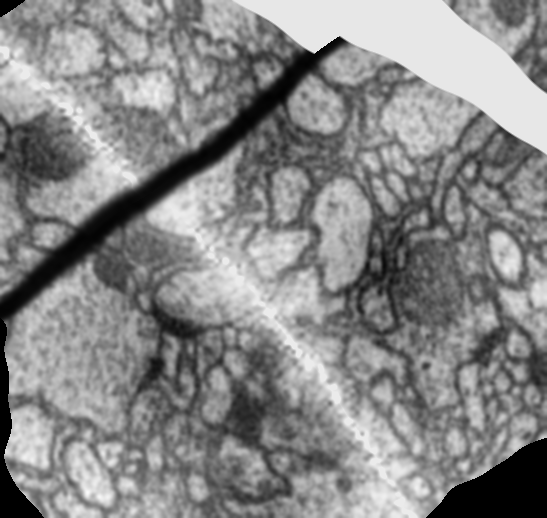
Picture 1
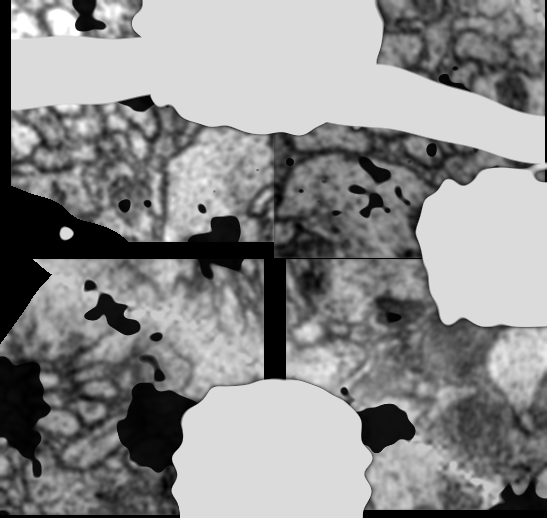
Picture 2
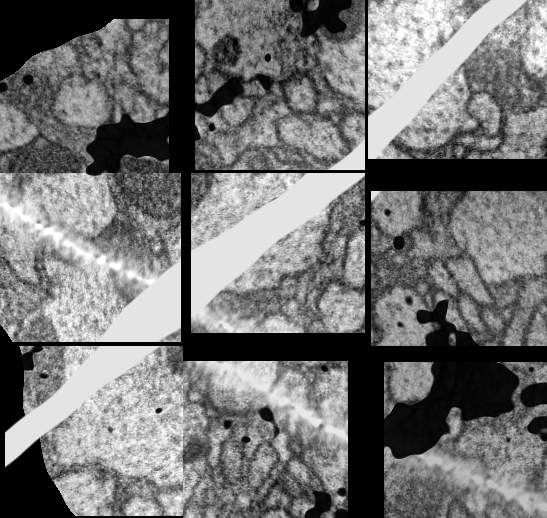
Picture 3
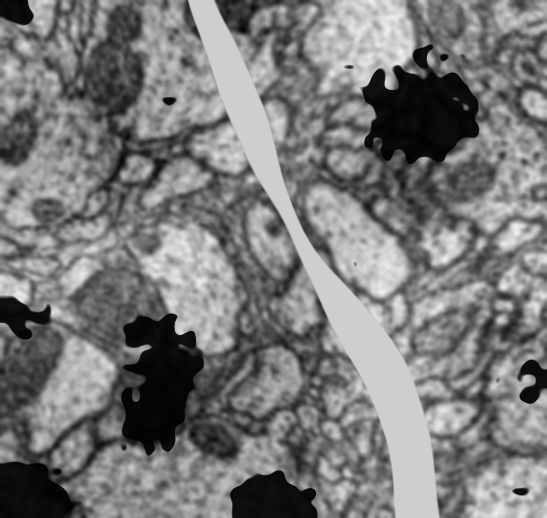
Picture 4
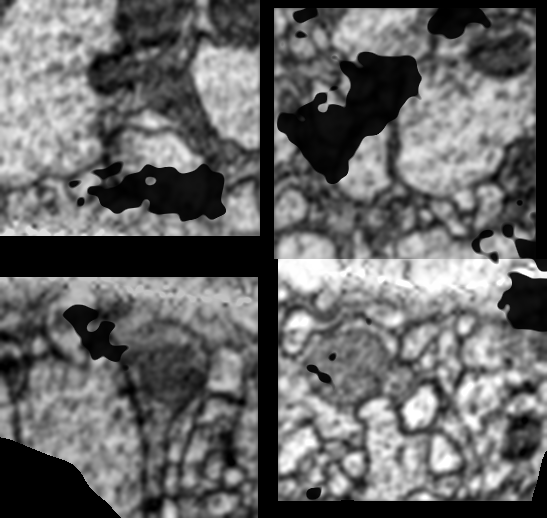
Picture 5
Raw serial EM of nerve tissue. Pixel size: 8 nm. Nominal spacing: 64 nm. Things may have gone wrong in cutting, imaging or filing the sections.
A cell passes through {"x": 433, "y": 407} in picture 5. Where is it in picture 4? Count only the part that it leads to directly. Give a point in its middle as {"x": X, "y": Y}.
{"x": 534, "y": 105}

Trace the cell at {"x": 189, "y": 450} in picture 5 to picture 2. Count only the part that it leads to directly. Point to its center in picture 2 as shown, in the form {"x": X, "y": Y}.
{"x": 61, "y": 421}

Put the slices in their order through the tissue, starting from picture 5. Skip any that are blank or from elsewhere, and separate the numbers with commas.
5, 1, 3, 2, 4

